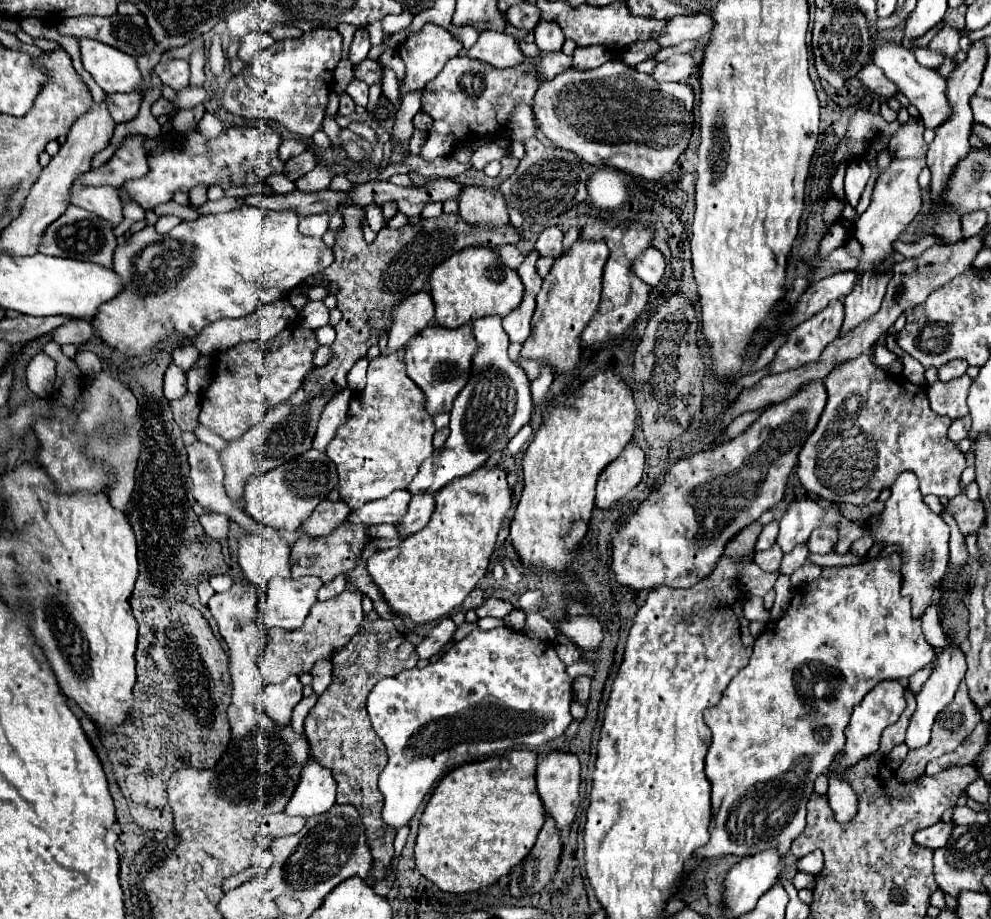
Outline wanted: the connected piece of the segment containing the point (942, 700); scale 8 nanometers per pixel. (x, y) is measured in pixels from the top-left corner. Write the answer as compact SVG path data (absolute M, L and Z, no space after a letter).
M948 639L948 645L942 649L942 655L940 655L930 679L924 683L922 691L916 695L918 707L916 707L912 719L910 719L910 725L908 725L908 731L906 731L906 741L904 741L910 749L918 749L918 747L924 747L926 743L930 743L930 739L932 739L932 723L934 723L936 715L954 699L954 693L956 693L960 681L964 679L964 673L966 673L964 653L958 649L958 645L954 645Z

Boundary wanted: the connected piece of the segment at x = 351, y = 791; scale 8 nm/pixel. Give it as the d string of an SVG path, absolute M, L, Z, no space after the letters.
M378 619L378 621L362 621L362 629L354 635L354 639L332 657L334 679L332 685L318 697L316 705L308 713L304 721L304 733L310 743L310 753L328 769L338 783L336 803L350 803L358 809L362 823L366 827L368 845L374 857L372 877L384 879L386 867L394 855L392 841L394 831L388 829L380 817L384 797L378 789L378 775L388 763L388 755L382 739L374 735L370 727L370 719L366 715L366 699L372 687L384 677L398 675L404 669L412 669L418 663L418 653L414 645L394 629L394 623Z

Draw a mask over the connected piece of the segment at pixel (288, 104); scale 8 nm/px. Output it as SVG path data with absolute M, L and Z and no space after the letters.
M316 29L304 33L298 39L276 41L268 49L262 49L252 65L246 65L244 71L230 79L224 89L224 109L234 115L242 115L248 119L274 119L286 125L290 131L310 137L322 127L324 111L328 105L328 93L332 89L332 73L334 67L342 59L342 35L336 29Z

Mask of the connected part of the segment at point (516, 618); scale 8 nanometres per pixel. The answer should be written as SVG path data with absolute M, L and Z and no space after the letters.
M514 609L510 615L504 617L504 625L510 627L510 629L516 629L520 631L524 627L524 619L526 619L526 613L520 611L520 609Z

